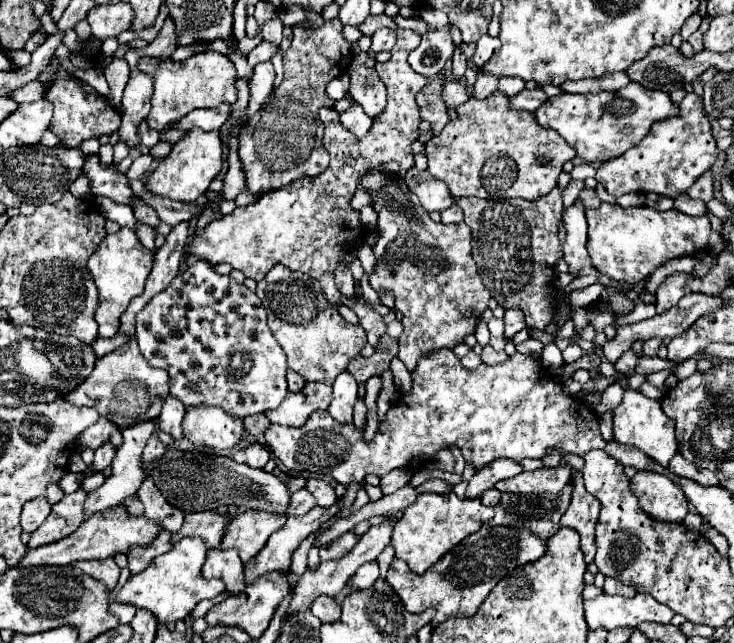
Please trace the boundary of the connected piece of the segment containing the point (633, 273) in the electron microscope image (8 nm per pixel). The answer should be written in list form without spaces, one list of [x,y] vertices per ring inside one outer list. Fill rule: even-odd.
[[[604,202],[596,210],[586,210],[588,220],[588,254],[592,264],[606,276],[636,284],[648,278],[666,260],[694,254],[708,246],[710,220],[708,216],[688,216],[678,210],[658,212],[648,206],[622,208],[618,204]]]

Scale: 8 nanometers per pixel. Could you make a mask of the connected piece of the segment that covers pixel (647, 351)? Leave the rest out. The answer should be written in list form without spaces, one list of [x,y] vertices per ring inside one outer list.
[[[650,338],[650,340],[646,340],[644,346],[642,346],[642,358],[654,358],[654,356],[658,354],[660,344],[662,344],[662,340],[658,340],[658,338]]]

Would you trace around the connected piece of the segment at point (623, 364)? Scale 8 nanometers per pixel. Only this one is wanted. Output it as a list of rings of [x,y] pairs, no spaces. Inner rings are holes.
[[[629,349],[617,360],[614,366],[621,373],[628,372],[635,368],[637,360],[638,358],[632,349]]]

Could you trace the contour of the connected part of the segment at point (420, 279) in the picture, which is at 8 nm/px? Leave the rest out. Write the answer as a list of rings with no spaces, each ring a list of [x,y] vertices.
[[[366,172],[366,176],[360,178],[358,188],[366,190],[372,196],[370,206],[378,214],[378,236],[372,246],[376,266],[370,274],[370,286],[378,294],[394,296],[394,308],[400,310],[404,324],[398,358],[406,364],[410,372],[414,372],[420,356],[428,356],[428,352],[438,352],[440,348],[452,350],[454,346],[462,344],[466,336],[474,334],[478,320],[482,312],[488,308],[492,294],[488,294],[488,288],[484,288],[476,272],[476,264],[470,254],[470,228],[464,222],[450,226],[434,222],[416,200],[416,194],[404,184],[404,178],[400,178],[398,174]]]

